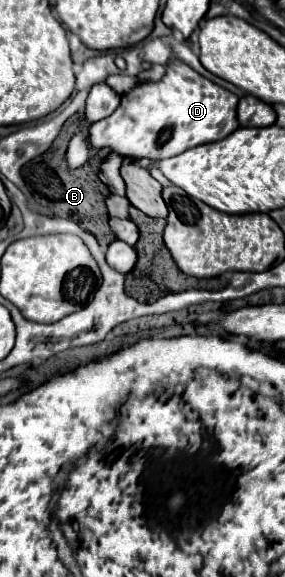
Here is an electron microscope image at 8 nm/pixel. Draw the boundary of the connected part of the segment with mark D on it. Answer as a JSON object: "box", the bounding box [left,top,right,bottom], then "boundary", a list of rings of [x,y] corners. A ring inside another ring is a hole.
{"box":[89,61,239,161],"boundary":[[[171,61],[167,73],[157,83],[141,83],[121,101],[121,107],[89,127],[89,145],[93,149],[111,149],[121,157],[161,161],[175,157],[191,147],[221,141],[239,127],[239,97],[213,81],[205,79],[189,65]]]}

